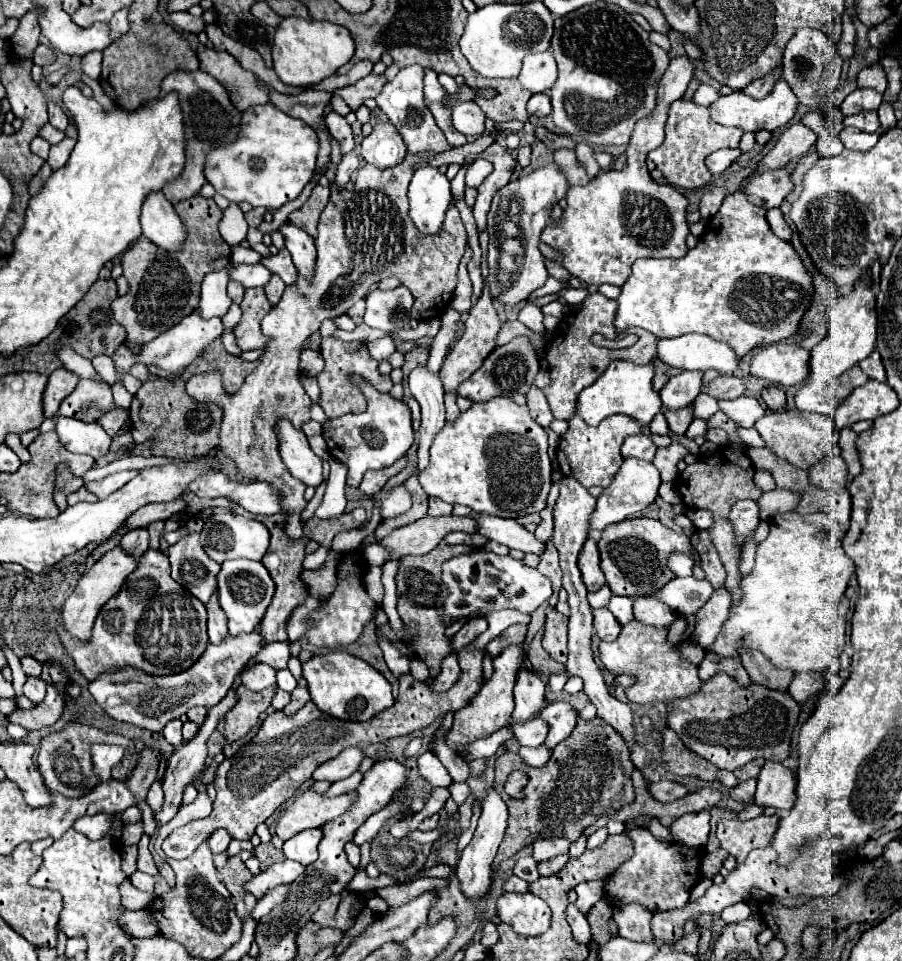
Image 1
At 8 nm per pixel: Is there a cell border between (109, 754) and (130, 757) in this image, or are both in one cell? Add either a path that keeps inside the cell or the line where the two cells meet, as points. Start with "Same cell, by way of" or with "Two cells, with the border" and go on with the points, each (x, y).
Two cells, with the border (99, 783), (93, 771), (90, 754), (90, 744), (93, 743), (108, 743), (127, 747), (122, 761), (112, 770), (113, 779)

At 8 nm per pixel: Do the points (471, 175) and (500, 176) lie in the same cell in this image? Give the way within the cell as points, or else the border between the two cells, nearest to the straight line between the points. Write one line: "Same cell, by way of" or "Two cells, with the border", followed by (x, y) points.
Two cells, with the border (477, 189), (493, 170), (492, 163), (479, 156)

